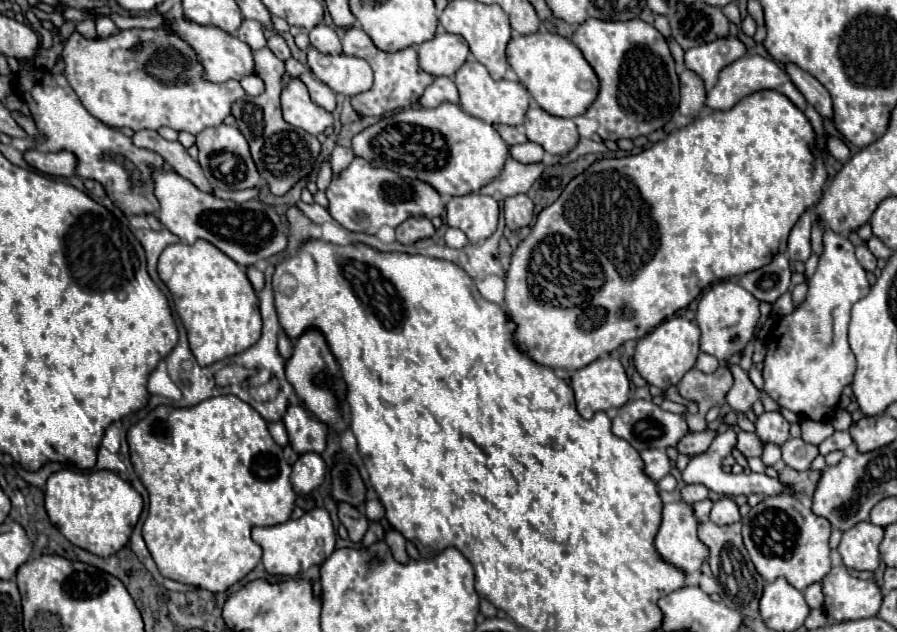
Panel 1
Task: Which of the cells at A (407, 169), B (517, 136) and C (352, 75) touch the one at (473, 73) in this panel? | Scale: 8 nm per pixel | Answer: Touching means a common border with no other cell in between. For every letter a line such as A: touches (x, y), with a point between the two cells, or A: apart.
A: touches (475, 116)
B: touches (508, 124)
C: apart

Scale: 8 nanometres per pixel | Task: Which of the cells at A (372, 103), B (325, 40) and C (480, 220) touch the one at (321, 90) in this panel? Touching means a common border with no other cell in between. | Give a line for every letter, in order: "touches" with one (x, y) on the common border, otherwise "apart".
A: apart
B: apart
C: apart

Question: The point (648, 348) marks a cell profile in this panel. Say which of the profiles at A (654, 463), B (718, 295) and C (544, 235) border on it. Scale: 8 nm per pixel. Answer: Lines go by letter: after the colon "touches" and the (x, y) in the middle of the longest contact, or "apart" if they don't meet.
A: apart
B: touches (700, 335)
C: touches (655, 327)

